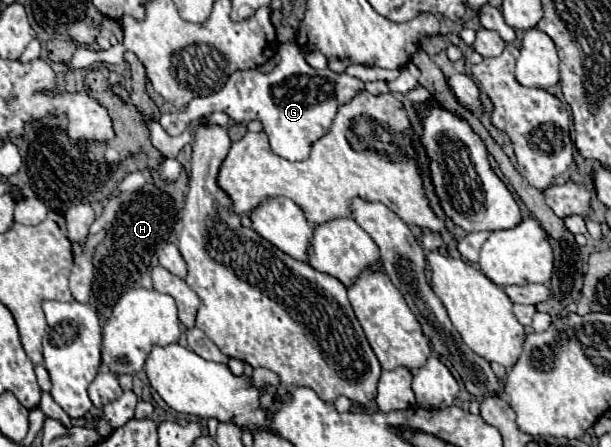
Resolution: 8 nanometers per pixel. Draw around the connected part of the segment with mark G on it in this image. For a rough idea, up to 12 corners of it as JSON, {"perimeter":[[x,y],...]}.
{"perimeter":[[281,44],[267,74],[237,70],[219,92],[161,114],[167,134],[227,112],[261,120],[271,150],[305,160],[363,82],[315,70]]}

